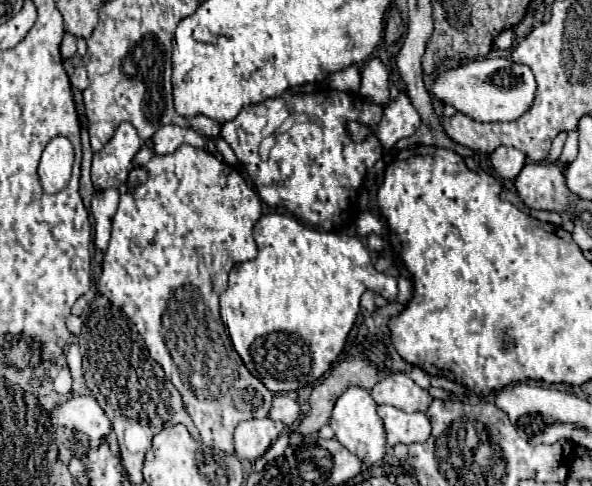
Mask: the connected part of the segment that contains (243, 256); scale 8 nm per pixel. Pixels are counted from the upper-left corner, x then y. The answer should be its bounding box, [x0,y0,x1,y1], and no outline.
[99,145,273,453]

